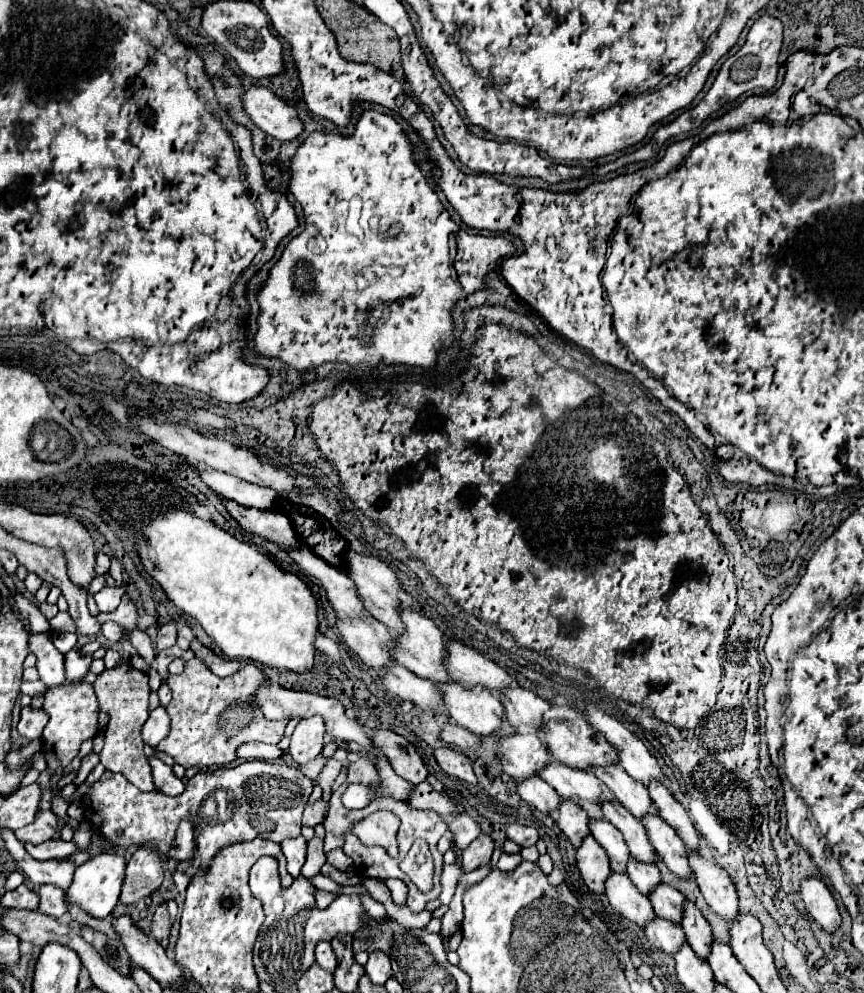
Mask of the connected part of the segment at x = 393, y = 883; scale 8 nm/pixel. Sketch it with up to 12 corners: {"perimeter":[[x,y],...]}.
{"perimeter":[[395,878],[385,880],[395,902],[403,904],[407,886]]}

